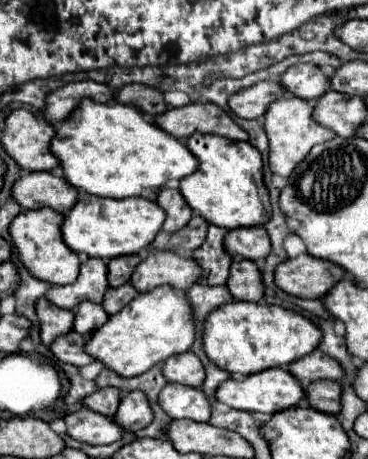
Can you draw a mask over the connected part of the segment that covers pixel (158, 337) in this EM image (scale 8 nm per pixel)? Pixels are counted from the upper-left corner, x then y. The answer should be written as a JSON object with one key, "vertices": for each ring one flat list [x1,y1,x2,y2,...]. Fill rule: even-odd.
{"vertices":[[164,285,152,291,140,293,120,313,112,315,86,343,86,351,102,361,108,369,124,377,140,375,152,369,156,363,166,361,172,355,190,351,196,339,194,309,186,295,176,287]]}

